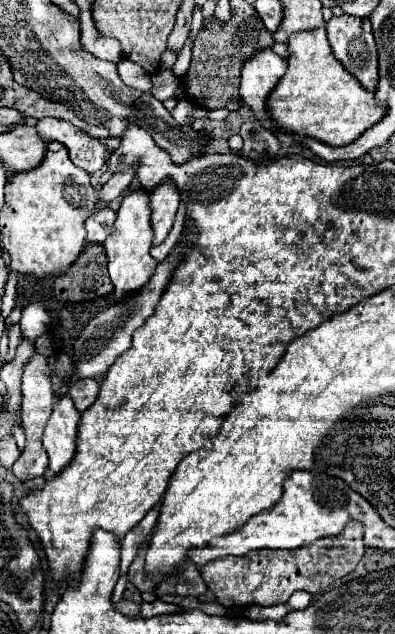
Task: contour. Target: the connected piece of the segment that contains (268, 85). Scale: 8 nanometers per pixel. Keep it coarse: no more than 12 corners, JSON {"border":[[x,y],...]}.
{"border":[[255,51],[241,71],[241,99],[267,129],[265,99],[285,75],[287,61]]}

